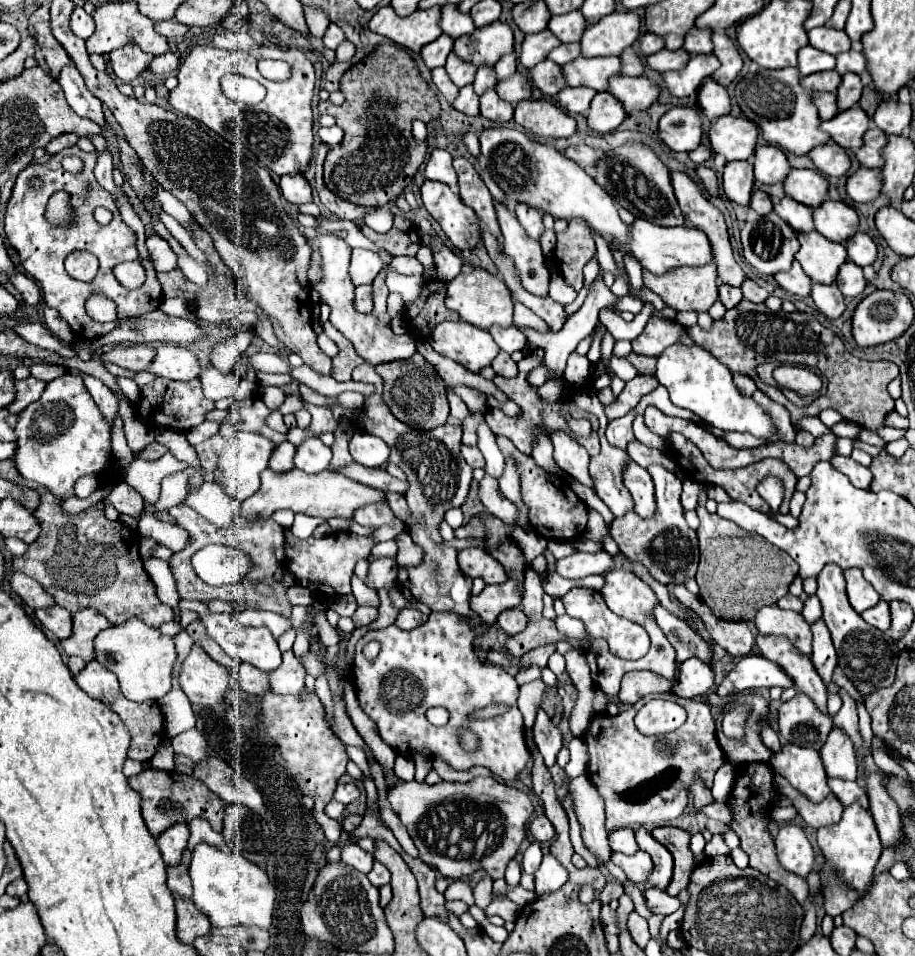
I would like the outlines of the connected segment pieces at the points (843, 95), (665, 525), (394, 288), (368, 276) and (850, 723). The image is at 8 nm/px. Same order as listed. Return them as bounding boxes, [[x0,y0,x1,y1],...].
[[838,73,862,111],[610,465,698,585],[388,273,424,307],[350,249,384,285],[834,687,860,745]]

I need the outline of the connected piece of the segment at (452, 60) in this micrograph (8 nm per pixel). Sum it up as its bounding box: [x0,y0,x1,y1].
[444,53,476,89]

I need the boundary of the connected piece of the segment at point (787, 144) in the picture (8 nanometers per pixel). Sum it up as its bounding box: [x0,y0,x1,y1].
[734,67,830,155]

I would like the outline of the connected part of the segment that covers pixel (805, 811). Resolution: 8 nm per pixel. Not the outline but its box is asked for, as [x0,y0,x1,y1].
[776,775,844,829]

